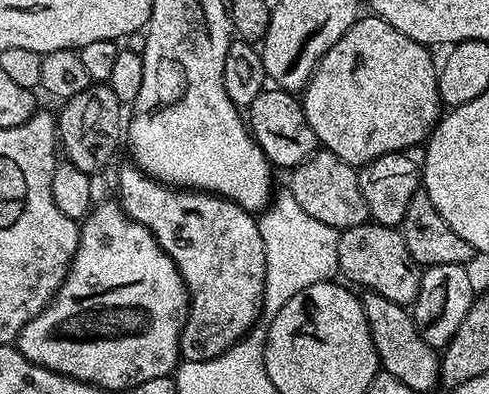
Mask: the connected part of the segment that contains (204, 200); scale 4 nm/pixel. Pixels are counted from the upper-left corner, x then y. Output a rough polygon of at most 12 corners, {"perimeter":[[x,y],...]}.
{"perimeter":[[137,166],[117,202],[177,265],[191,296],[186,362],[260,322],[259,220]]}

